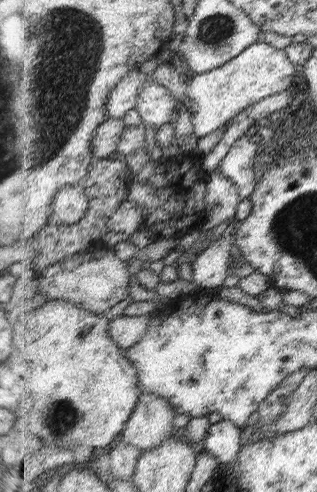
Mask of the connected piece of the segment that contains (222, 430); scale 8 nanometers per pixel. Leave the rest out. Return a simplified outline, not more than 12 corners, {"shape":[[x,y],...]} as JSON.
{"shape":[[217,418],[207,450],[222,465],[237,466],[243,428]]}

